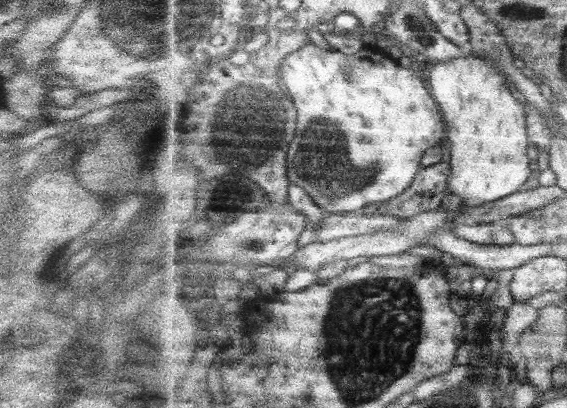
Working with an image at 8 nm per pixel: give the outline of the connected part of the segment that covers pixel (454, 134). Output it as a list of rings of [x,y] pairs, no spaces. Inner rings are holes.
[[[468,56],[453,61],[438,62],[428,67],[429,82],[433,96],[440,104],[448,124],[448,136],[445,142],[451,151],[451,176],[449,176],[449,191],[467,201],[471,207],[478,207],[523,190],[529,178],[533,176],[533,166],[529,158],[529,121],[528,107],[511,92],[513,82],[498,66],[483,57]]]

